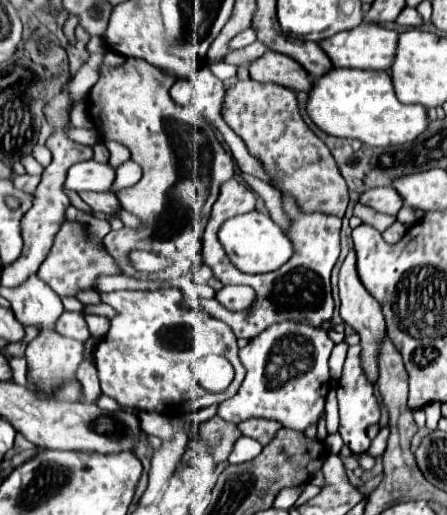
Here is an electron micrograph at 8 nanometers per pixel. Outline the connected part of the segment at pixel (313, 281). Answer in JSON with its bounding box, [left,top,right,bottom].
[199,192,342,340]

